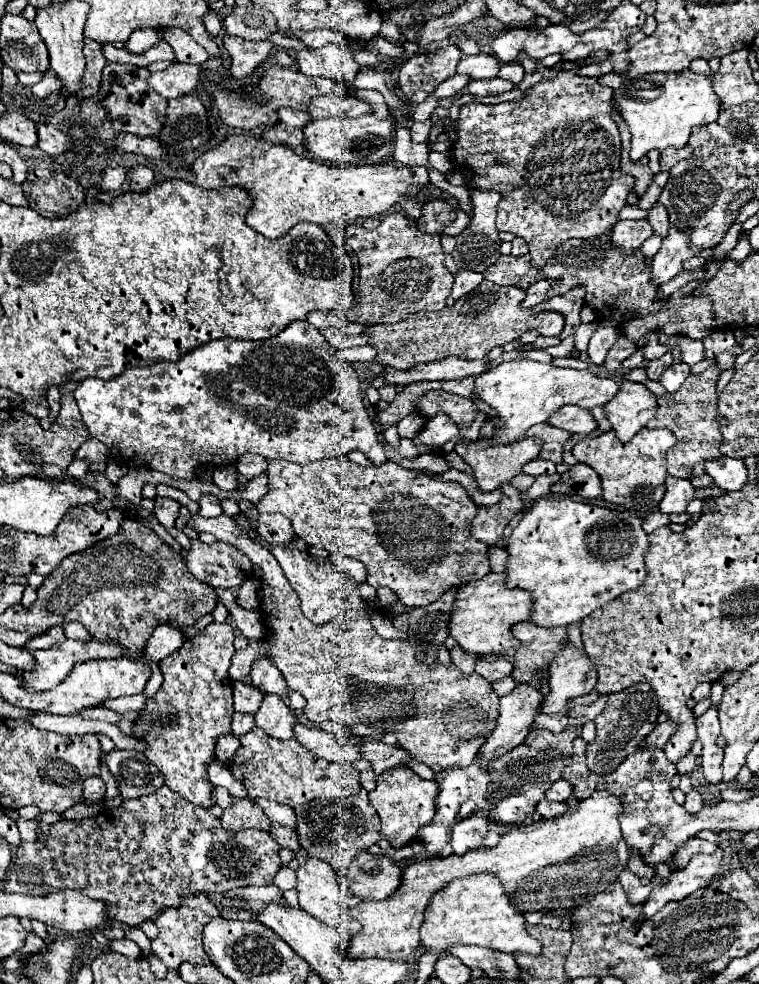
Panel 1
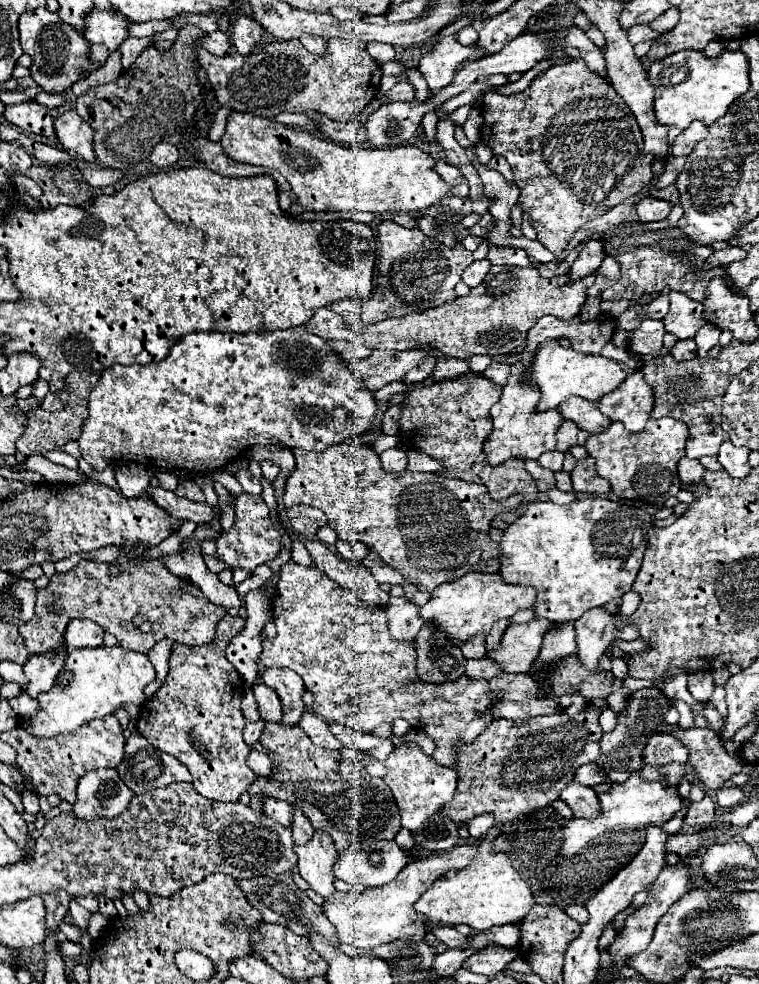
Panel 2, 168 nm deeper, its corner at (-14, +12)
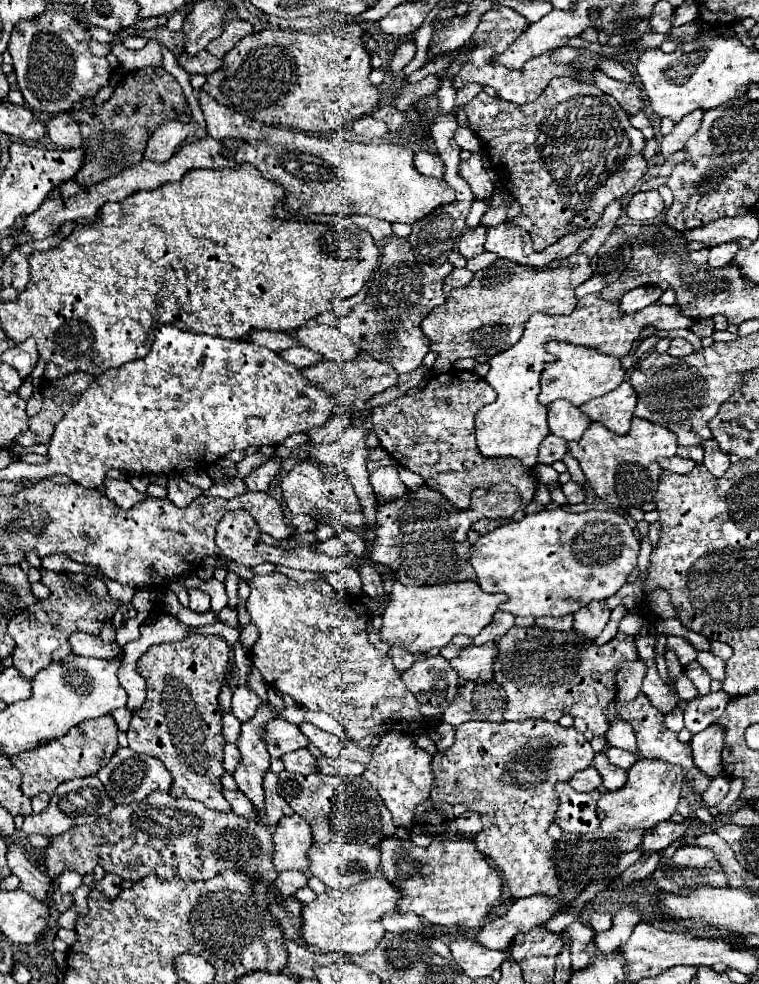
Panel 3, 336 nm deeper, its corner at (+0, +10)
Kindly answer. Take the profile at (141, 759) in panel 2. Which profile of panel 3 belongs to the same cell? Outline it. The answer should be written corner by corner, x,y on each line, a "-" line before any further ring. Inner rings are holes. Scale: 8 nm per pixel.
118,748
116,754
112,756
112,760
108,762
106,768
102,768
98,772
98,778
102,780
108,796
116,802
116,804
132,804
132,802
140,802
144,800
150,792
154,790
168,790
168,786
172,784
172,776
168,774
168,770
164,770
164,764
160,764
156,758
146,756
146,754
136,754
130,748

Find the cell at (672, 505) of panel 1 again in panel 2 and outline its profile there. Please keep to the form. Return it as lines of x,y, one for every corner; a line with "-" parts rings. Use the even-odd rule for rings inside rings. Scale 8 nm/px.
682,458
682,460
678,462
678,474
680,474
680,480
682,480
686,486
700,484
700,482
702,482
702,474
704,474
704,466
702,466
698,460

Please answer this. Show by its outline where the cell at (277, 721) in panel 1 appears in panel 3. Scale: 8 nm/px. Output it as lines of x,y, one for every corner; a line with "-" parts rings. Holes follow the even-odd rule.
238,686
234,688
234,694
232,694
232,714
244,724
248,722
260,708
260,698
250,692
246,686

